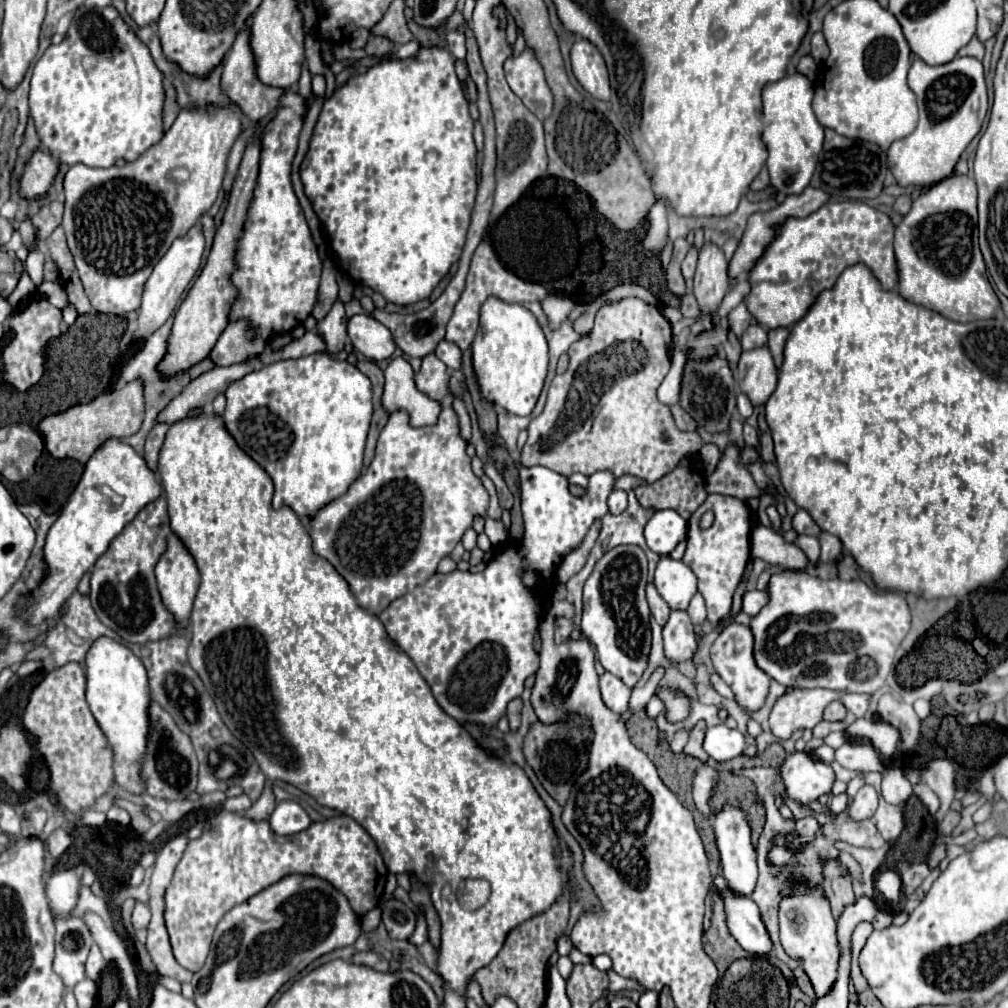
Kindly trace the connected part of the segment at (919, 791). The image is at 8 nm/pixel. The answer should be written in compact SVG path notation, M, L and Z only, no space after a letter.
M920 782L918 786L914 786L914 792L916 792L916 796L924 802L924 806L934 814L934 812L938 812L938 808L940 808L940 800L938 800L938 796L924 784L924 782Z

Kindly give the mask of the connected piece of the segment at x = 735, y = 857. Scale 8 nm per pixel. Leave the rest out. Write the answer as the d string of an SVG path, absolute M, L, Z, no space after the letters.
M726 806L714 818L714 832L716 832L716 844L720 850L724 878L728 882L728 886L732 886L732 890L736 890L736 894L752 896L752 892L756 888L756 878L758 878L758 874L756 874L756 852L750 844L750 826L744 820L744 812L736 806Z

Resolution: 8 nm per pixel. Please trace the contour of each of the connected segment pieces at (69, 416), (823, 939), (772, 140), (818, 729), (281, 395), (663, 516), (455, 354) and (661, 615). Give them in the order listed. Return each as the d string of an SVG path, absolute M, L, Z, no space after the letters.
M138 380L130 382L122 388L122 392L106 392L94 398L88 404L76 404L64 412L50 414L38 424L38 430L44 438L46 450L52 458L72 458L82 464L108 440L108 438L124 438L138 432L144 420L144 398L142 384Z
M796 886L786 892L786 898L780 904L780 942L790 958L800 960L814 986L816 996L822 998L828 994L828 990L832 990L836 984L840 948L836 942L836 922L830 914L830 904L822 890Z
M788 72L778 82L766 84L762 90L762 104L766 104L762 130L762 142L768 150L766 168L770 172L770 182L778 192L800 194L814 174L818 154L824 142L824 128L814 116L812 100L814 86L800 72Z
M822 720L812 728L812 736L814 738L826 738L834 730L846 730L846 726L848 726L846 722L826 722L826 720Z
M326 352L296 360L280 360L232 382L224 396L224 426L236 444L274 480L274 508L284 504L298 516L314 516L316 510L344 494L360 476L366 434L372 418L372 384L356 366L340 362Z
M656 510L644 528L644 536L652 552L670 554L686 538L686 520L674 510Z
M440 340L438 346L436 346L436 350L434 350L434 354L436 354L448 368L452 368L452 370L460 368L462 352L460 352L460 348L458 348L456 344L446 342L446 340Z
M648 584L648 586L646 586L646 598L648 598L648 606L650 606L652 616L656 618L656 622L658 622L660 626L664 626L664 622L668 622L670 608L668 608L668 604L660 598L660 594L658 594L656 588L654 588L654 584Z

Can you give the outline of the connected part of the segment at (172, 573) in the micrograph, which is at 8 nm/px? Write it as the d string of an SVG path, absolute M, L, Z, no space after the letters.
M174 532L166 538L166 552L160 556L154 574L156 574L158 590L162 594L162 600L164 600L166 608L174 614L178 626L188 626L192 602L194 602L194 596L198 592L198 584L200 584L200 574L198 574L198 568L196 568L196 562L192 558L192 554L188 552L184 542Z

